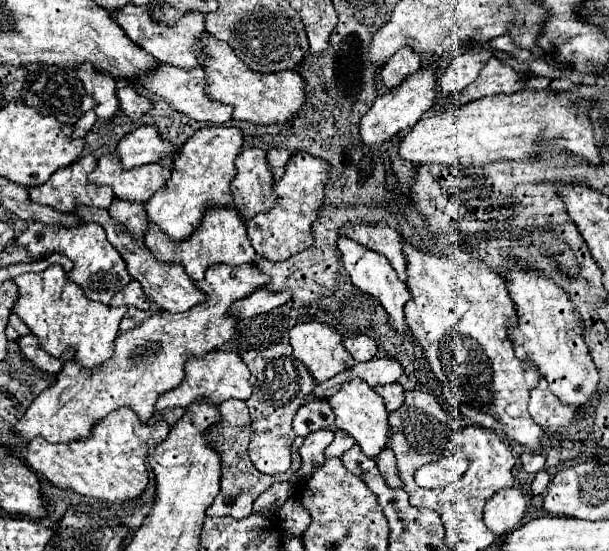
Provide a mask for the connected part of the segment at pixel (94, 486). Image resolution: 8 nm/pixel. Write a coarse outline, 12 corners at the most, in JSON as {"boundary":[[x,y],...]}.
{"boundary":[[120,408],[90,440],[26,446],[54,486],[120,504],[148,486],[170,426]]}

